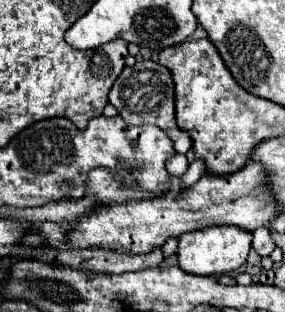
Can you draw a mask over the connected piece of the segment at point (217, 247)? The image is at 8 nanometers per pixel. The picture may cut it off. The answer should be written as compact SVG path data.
M208 227L200 231L190 231L180 237L180 245L176 251L178 263L182 271L192 275L224 275L236 271L248 257L252 243L252 233L236 227Z

